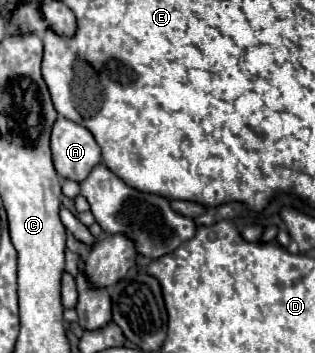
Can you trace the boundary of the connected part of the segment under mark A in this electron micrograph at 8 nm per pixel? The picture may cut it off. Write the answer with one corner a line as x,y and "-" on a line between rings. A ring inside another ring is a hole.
63,116
53,124
51,152
61,178
71,178
75,182
83,182
101,162
101,150
91,132

